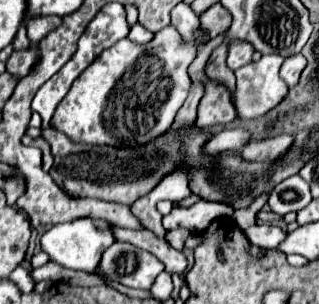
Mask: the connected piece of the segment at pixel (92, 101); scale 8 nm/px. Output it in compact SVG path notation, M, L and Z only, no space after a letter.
M167 26L161 32L157 32L155 38L143 46L131 42L129 38L123 38L117 44L113 44L113 48L101 52L101 56L85 72L81 72L81 76L73 82L67 96L57 106L51 124L57 130L65 132L75 142L117 148L147 144L149 140L155 140L157 136L165 134L167 128L171 128L177 110L183 106L191 86L187 68L195 56L197 56L195 44L183 42L181 34L173 26Z

